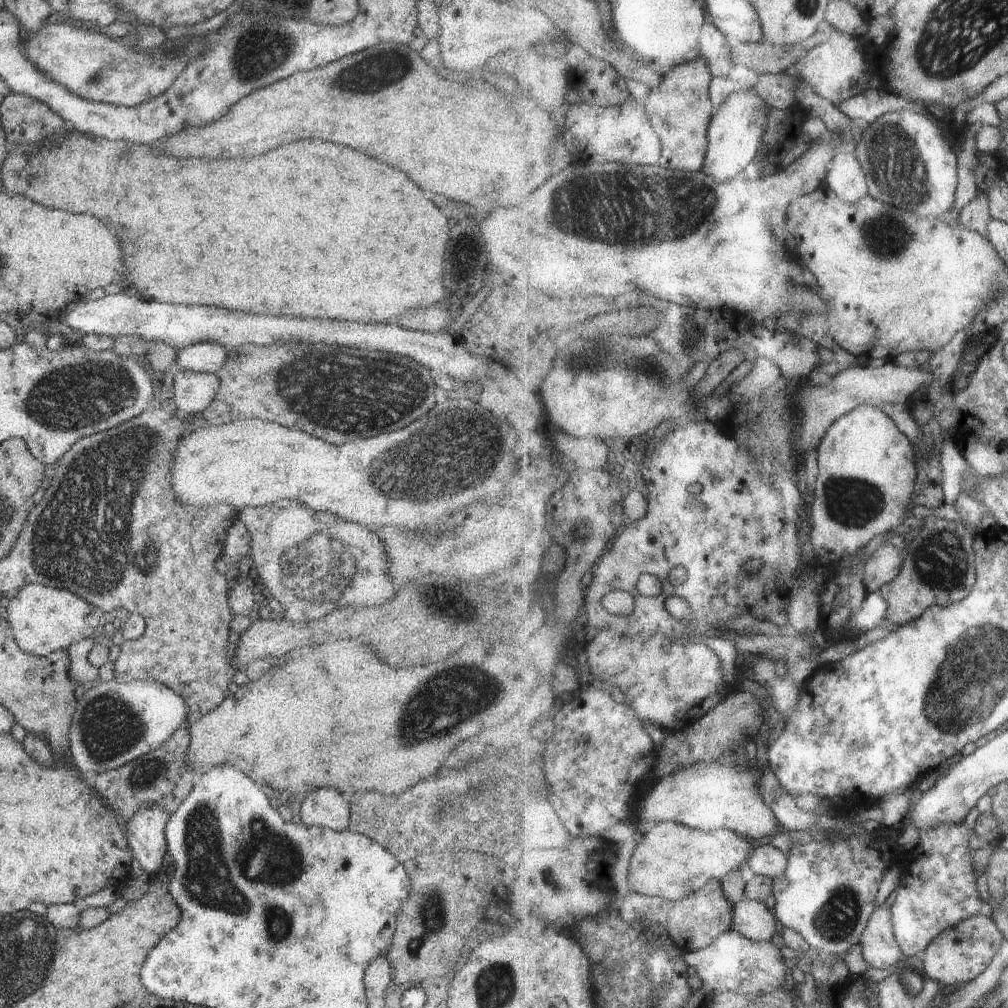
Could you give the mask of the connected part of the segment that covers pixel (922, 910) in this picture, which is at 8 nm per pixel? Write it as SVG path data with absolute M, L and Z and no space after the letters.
M942 822L940 826L921 833L920 850L925 852L902 875L904 884L900 888L900 898L892 906L897 939L906 957L924 955L948 929L988 910L978 892L979 876L976 877L974 872L978 867L972 865L974 850L969 846L976 832L970 830L966 822Z

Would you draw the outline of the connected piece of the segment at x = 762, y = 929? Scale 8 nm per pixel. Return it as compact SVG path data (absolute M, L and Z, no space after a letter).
M746 896L736 906L733 929L754 942L772 942L781 932L781 923L765 902Z

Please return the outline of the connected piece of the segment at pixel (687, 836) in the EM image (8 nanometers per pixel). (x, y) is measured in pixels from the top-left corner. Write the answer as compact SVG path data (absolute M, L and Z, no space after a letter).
M662 822L652 832L641 838L640 844L632 855L632 861L628 867L628 883L636 888L636 891L647 896L664 896L673 901L684 900L698 888L702 888L712 878L726 878L733 871L741 871L750 864L750 858L754 856L758 846L746 837L732 832L732 830L714 830L714 832L702 832L694 830L690 826L682 826L676 822Z

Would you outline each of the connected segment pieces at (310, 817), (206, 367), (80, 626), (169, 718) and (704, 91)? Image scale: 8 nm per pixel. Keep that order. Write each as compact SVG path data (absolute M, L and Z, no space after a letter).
M334 788L308 792L299 817L304 826L329 828L344 832L349 828L350 805L348 797Z
M200 342L186 347L176 348L176 370L192 370L192 372L217 373L228 354L226 346L222 344L206 344Z
M40 583L25 584L18 594L9 597L7 613L16 644L26 654L39 657L66 650L74 642L96 637L96 626L102 620L102 609L66 589L44 586Z
M142 679L120 683L102 682L98 680L95 684L86 687L82 698L74 704L72 724L70 724L70 734L68 742L70 748L68 757L69 763L73 765L81 775L88 772L102 774L104 772L116 770L144 754L160 748L176 730L187 726L188 706L184 698L180 698L174 690L170 690L162 683L152 679Z
M704 58L692 60L678 66L678 70L672 70L664 78L664 82L649 93L645 107L650 114L650 120L654 122L656 132L664 142L662 164L666 168L690 172L698 172L704 168L710 126L716 113L711 97L714 77L709 63Z

